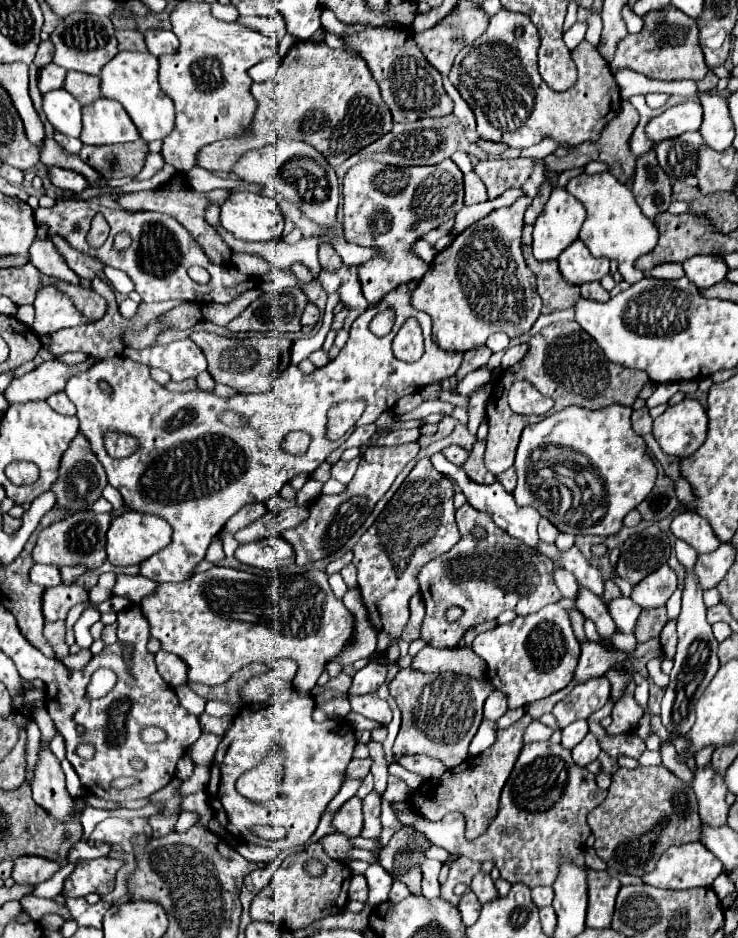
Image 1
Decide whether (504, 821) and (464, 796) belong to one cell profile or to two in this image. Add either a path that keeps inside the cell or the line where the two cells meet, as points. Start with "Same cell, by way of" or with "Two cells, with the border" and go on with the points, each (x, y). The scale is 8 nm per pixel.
Two cells, with the border (464, 828), (465, 838), (471, 841), (484, 834), (489, 824), (495, 819), (499, 809), (501, 792), (513, 771), (524, 743)

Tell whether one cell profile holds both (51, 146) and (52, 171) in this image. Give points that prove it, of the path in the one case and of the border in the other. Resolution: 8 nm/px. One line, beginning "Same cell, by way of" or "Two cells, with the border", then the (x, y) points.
Two cells, with the border (47, 166), (58, 166), (78, 172), (79, 174), (81, 174), (81, 176), (85, 177), (85, 180), (87, 180), (88, 187)

